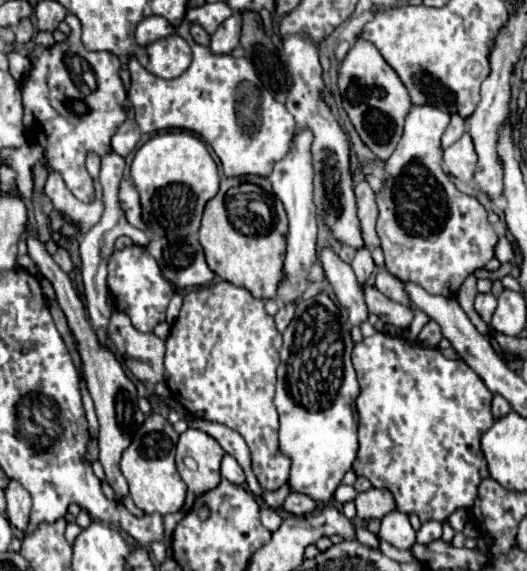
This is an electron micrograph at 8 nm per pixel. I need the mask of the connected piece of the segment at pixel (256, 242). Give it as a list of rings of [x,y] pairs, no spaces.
[[[222,178],[220,190],[204,208],[202,216],[202,226],[200,226],[200,244],[206,254],[206,262],[210,270],[214,270],[222,280],[232,282],[234,286],[246,288],[252,296],[258,298],[274,298],[278,280],[282,278],[282,264],[284,264],[284,254],[286,254],[286,214],[280,210],[276,212],[274,218],[274,228],[266,236],[246,236],[238,232],[230,220],[226,206],[224,206],[224,194],[230,186],[240,184],[240,178]]]

